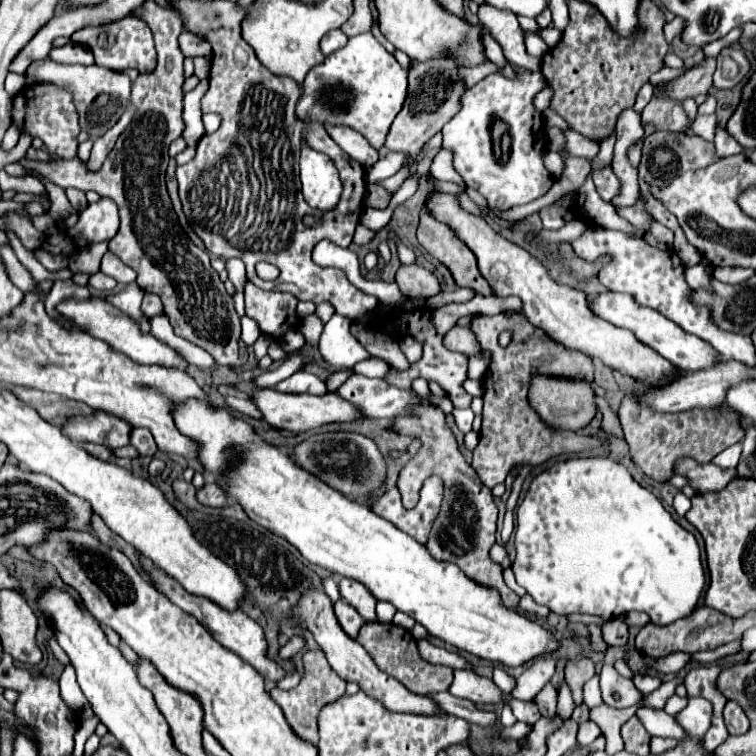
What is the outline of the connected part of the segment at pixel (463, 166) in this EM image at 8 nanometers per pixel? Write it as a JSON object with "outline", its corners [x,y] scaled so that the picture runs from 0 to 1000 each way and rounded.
{"outline":[[[685,94],[680,104],[669,104],[667,99],[646,99],[646,102],[640,102],[635,110],[630,110],[624,118],[616,120],[616,126],[611,128],[611,144],[608,144],[608,149],[603,149],[603,152],[598,155],[598,160],[590,163],[587,171],[585,171],[585,176],[587,176],[587,197],[601,200],[601,221],[603,221],[603,226],[611,231],[614,242],[616,242],[619,247],[627,247],[635,258],[640,258],[640,263],[643,263],[643,266],[648,269],[648,274],[653,274],[653,276],[675,276],[675,274],[680,274],[680,271],[701,269],[701,266],[717,261],[717,258],[730,247],[730,242],[733,242],[733,234],[730,234],[730,229],[720,221],[720,210],[717,210],[717,208],[720,208],[720,200],[722,200],[720,157],[717,157],[717,149],[709,147],[709,144],[706,144],[706,136],[704,136],[704,134],[706,134],[706,126],[709,126],[712,120],[717,120],[722,112],[725,112],[725,110],[722,110],[722,104],[717,102],[717,97],[690,97],[690,94]]]}

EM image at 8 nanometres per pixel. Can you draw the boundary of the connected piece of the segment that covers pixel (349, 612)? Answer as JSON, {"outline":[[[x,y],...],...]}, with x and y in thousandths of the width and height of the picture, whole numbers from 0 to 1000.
{"outline":[[[447,792],[442,798],[442,808],[444,808],[444,816],[447,816],[452,832],[468,845],[474,840],[474,832],[481,827],[481,819],[476,816],[476,811],[466,800],[460,800],[455,792]]]}

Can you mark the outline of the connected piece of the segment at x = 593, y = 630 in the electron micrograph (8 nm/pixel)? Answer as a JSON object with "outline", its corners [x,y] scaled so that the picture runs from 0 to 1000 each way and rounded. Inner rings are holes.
{"outline":[[[780,824],[780,827],[775,827],[775,829],[778,829],[778,837],[780,837],[780,856],[783,856],[783,861],[788,861],[788,864],[802,864],[802,851],[799,851],[799,845],[796,845],[794,829],[786,827],[786,824]]]}

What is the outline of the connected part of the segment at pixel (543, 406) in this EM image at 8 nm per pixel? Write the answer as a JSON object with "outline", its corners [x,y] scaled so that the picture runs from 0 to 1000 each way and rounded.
{"outline":[[[706,499],[706,504],[701,507],[701,536],[728,565],[757,570],[765,570],[775,563],[776,558],[786,553],[791,541],[786,530],[786,515],[778,507],[733,501],[733,499]]]}

